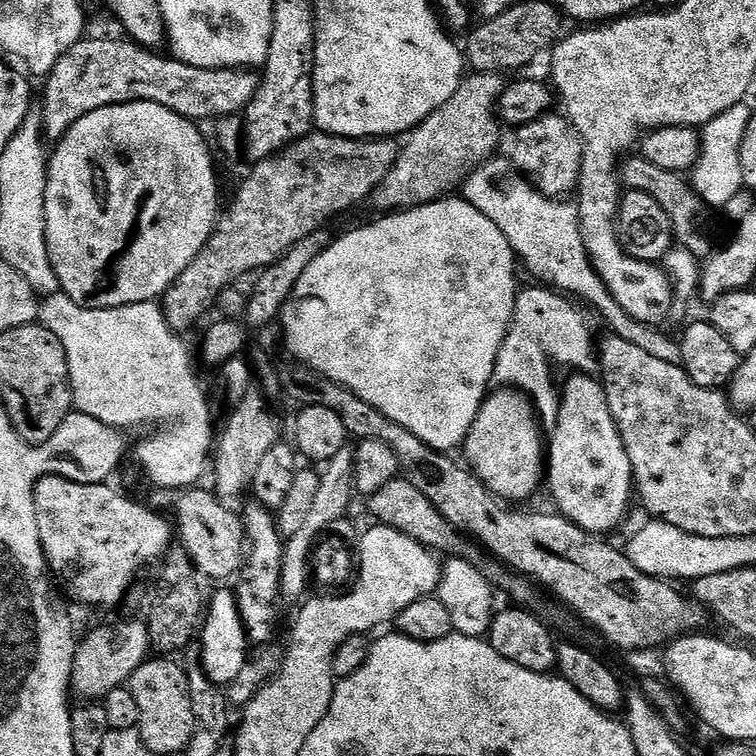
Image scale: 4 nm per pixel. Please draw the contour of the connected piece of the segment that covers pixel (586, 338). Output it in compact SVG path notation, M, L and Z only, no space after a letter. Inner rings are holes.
M538 286L540 288L528 288L519 293L516 298L516 309L514 310L514 314L512 315L512 323L508 326L508 333L506 334L506 338L502 342L502 346L498 350L498 358L496 359L496 365L494 366L494 374L492 375L493 381L497 385L506 387L506 388L514 388L518 392L523 392L525 396L528 397L529 400L532 401L533 408L536 409L536 415L539 417L541 421L545 425L551 426L556 422L556 415L558 414L558 410L560 409L560 394L559 391L554 387L552 389L552 360L556 364L561 364L564 368L572 368L568 370L575 370L580 374L588 374L593 371L597 367L598 364L598 348L594 343L592 344L592 328L588 325L588 316L583 312L585 309L581 307L579 303L575 299L569 298L567 295L561 294L559 291L553 290L548 286Z

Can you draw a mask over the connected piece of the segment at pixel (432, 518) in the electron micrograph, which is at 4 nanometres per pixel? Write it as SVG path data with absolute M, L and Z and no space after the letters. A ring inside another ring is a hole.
M397 478L386 482L386 486L382 486L382 490L367 497L366 504L372 511L373 518L376 519L373 521L379 522L383 527L393 528L406 534L423 548L435 550L441 557L456 557L476 565L484 573L485 579L493 585L497 584L502 591L509 592L516 599L513 601L528 602L524 600L531 598L532 592L527 588L527 586L529 587L527 583L521 582L511 571L506 570L505 565L501 564L499 560L485 555L459 528L455 528L453 524L448 524L446 518L442 518L442 514L438 514L434 502L430 502L430 498L426 498L426 494L422 494L422 490L418 490L418 486L414 486L408 480ZM519 582L525 585L519 584Z

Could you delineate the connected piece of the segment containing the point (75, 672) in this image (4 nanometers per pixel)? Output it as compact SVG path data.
M143 619L124 620L121 624L108 624L105 628L96 628L84 641L82 639L79 641L76 657L72 663L71 691L75 695L77 692L81 696L79 699L84 702L103 701L104 697L110 694L110 690L123 688L131 681L134 670L149 659L152 651L153 646L150 642L148 626Z

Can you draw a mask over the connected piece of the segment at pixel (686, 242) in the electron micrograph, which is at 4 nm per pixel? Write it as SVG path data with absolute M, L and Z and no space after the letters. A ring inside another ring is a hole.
M630 154L621 159L618 179L627 191L649 194L654 198L670 219L673 239L678 241L679 247L687 248L697 258L709 255L708 236L702 230L701 220L708 212L706 202L681 173L663 170L639 154Z

